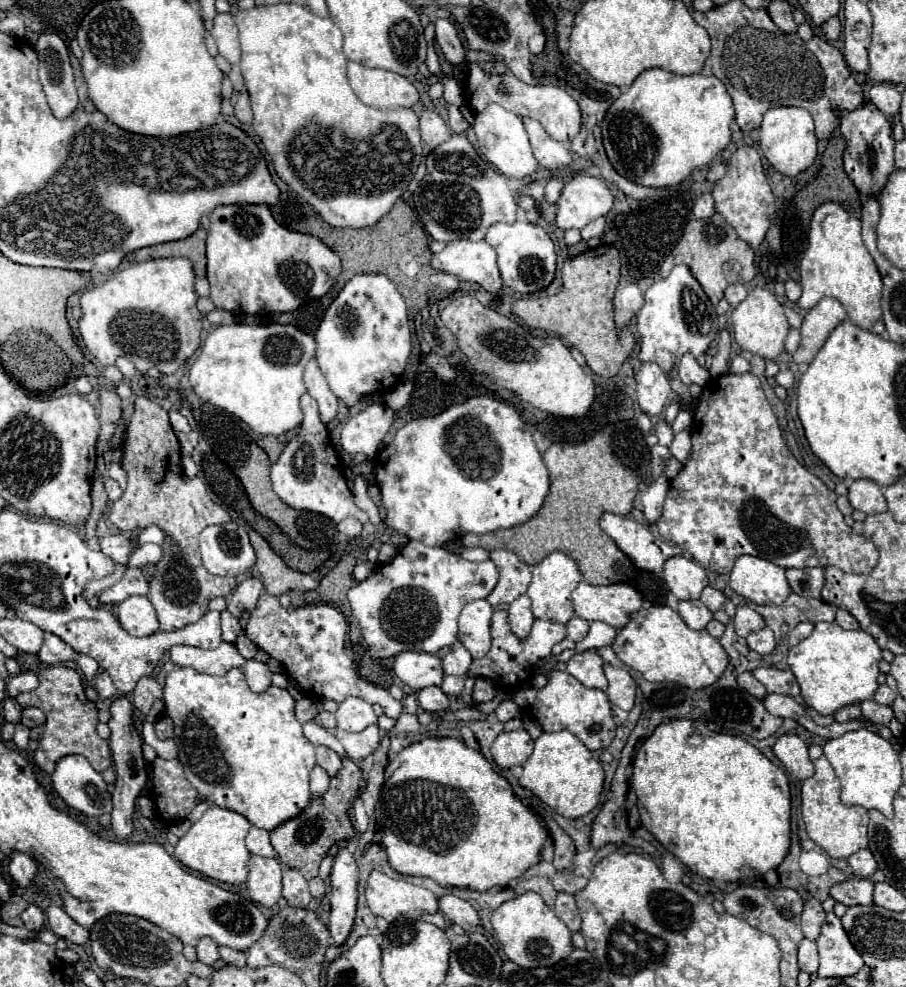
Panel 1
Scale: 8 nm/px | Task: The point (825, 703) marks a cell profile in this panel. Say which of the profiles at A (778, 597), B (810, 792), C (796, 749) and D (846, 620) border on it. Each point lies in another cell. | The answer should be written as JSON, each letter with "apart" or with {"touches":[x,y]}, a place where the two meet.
{"A":"apart","B":"apart","C":"apart","D":{"touches":[844,628]}}

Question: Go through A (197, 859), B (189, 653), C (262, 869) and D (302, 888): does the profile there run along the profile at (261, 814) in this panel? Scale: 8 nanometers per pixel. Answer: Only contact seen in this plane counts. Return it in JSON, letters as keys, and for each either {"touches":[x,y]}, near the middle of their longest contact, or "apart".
{"A":{"touches":[234,811]},"B":{"touches":[207,673]},"C":"apart","D":"apart"}

